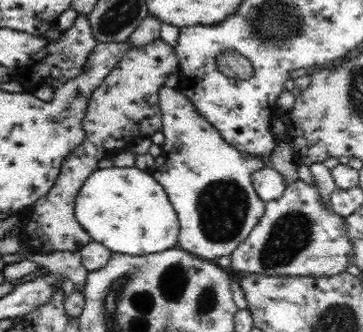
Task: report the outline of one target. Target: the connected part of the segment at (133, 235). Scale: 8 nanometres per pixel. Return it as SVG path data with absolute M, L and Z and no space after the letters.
M133 167L102 168L90 174L76 196L75 217L92 241L105 245L113 253L143 256L178 246L180 224L167 191L149 170Z

